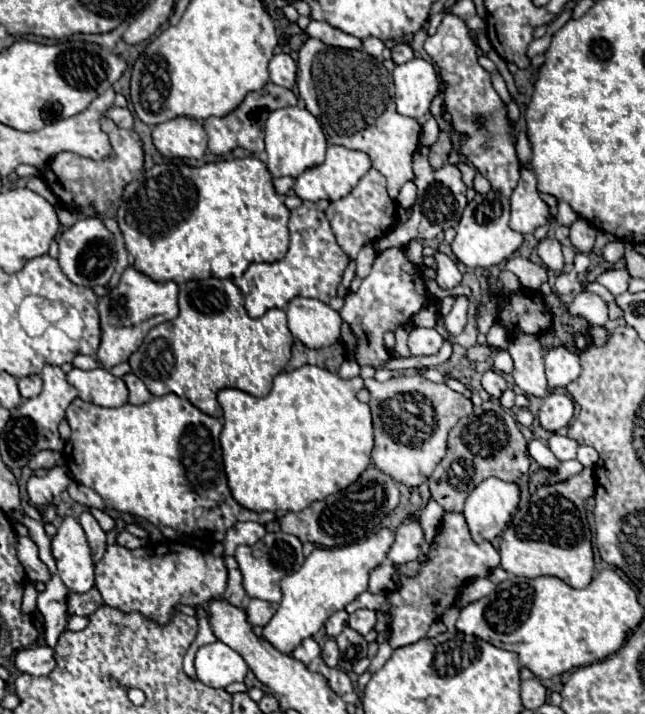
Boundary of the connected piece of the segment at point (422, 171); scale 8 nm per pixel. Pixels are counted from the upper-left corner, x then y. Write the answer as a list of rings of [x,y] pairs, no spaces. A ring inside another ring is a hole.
[[[420,145],[413,156],[413,172],[415,175],[414,183],[417,184],[417,202],[415,206],[411,208],[411,216],[407,220],[407,228],[405,224],[399,226],[397,230],[391,230],[389,234],[385,234],[381,240],[377,240],[373,246],[377,252],[381,250],[387,250],[387,248],[405,248],[405,244],[413,238],[423,238],[423,240],[431,240],[435,238],[439,232],[447,230],[447,228],[455,228],[461,220],[461,214],[467,206],[467,200],[465,200],[465,192],[467,192],[467,186],[463,184],[461,180],[461,172],[457,166],[453,164],[445,164],[443,168],[439,170],[433,170],[427,161],[429,158],[429,146]]]

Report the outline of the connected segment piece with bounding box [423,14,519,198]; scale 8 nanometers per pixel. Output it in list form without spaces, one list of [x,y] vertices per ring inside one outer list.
[[[443,16],[437,32],[423,44],[425,52],[439,66],[439,76],[447,84],[445,110],[451,114],[451,126],[463,134],[459,154],[485,176],[495,192],[509,198],[519,180],[519,162],[515,156],[515,124],[509,122],[507,106],[495,92],[489,72],[479,66],[476,47],[469,38],[469,28],[457,16]]]

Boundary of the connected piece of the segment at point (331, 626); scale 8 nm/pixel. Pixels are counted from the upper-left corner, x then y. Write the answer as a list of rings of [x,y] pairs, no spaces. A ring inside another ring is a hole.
[[[339,610],[335,614],[331,614],[331,618],[327,620],[325,624],[325,630],[327,630],[327,636],[339,636],[343,632],[343,628],[347,626],[347,620],[349,620],[349,614],[345,610]]]

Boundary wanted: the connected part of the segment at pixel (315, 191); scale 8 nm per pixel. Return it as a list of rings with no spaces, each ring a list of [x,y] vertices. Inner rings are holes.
[[[329,146],[325,162],[315,166],[315,168],[309,168],[301,176],[297,176],[293,190],[301,200],[311,200],[311,202],[339,200],[339,198],[345,198],[357,186],[357,182],[361,180],[363,174],[367,174],[369,168],[371,168],[371,160],[365,152],[349,150],[345,146]]]

